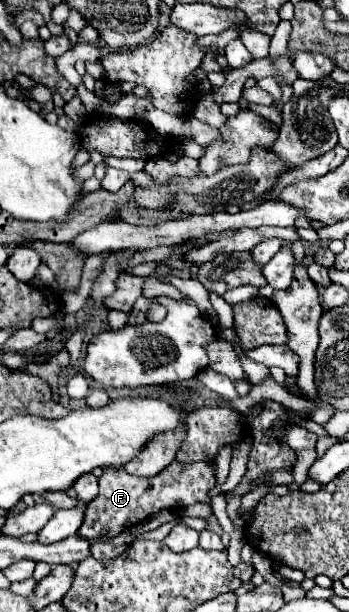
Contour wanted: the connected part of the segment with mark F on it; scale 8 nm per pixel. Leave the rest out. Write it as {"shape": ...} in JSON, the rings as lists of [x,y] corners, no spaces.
{"shape":[[[173,462],[169,468],[165,468],[161,474],[153,478],[137,478],[127,474],[123,468],[103,470],[103,476],[99,478],[99,496],[89,504],[89,510],[85,512],[79,536],[93,540],[103,536],[107,528],[109,536],[117,536],[121,530],[145,522],[151,514],[163,508],[177,510],[191,506],[195,502],[209,502],[207,492],[213,486],[215,486],[215,472],[213,466],[205,462],[195,462],[193,466],[177,466],[177,462]]]}

